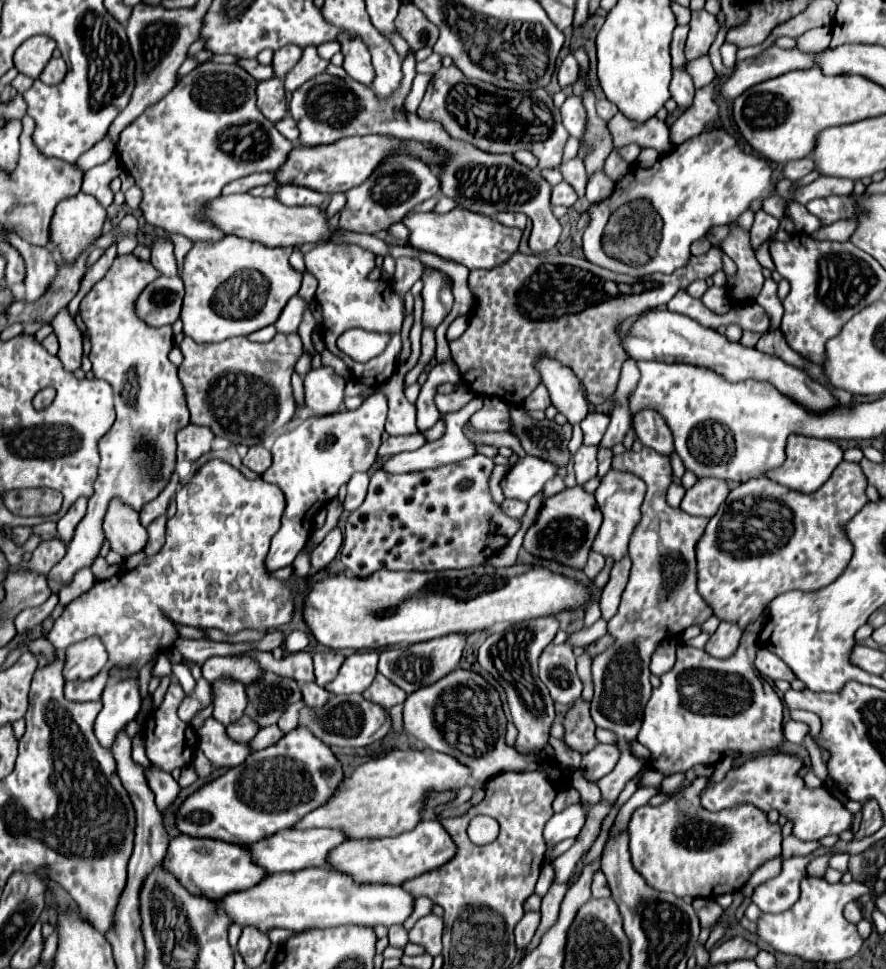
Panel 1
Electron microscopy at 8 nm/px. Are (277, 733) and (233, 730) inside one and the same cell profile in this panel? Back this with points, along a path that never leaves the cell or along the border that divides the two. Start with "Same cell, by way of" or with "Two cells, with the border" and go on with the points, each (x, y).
Two cells, with the border (249, 744), (249, 742), (252, 741), (252, 739), (256, 736), (256, 733), (259, 733), (259, 730), (261, 728)

